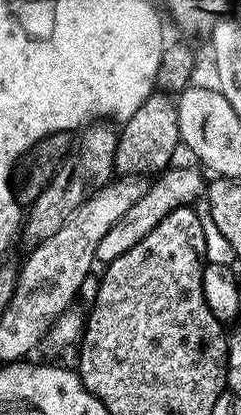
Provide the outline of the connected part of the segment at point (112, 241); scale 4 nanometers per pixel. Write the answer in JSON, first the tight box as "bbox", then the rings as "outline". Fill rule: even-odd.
{"bbox":[94,166,204,265],"outline":[[[171,166],[161,172],[155,178],[158,180],[147,186],[144,197],[140,197],[140,201],[136,201],[136,205],[132,205],[132,209],[128,209],[128,213],[124,213],[124,217],[120,217],[120,221],[116,221],[116,225],[112,225],[112,229],[108,229],[104,237],[100,237],[100,243],[96,245],[94,253],[94,258],[99,264],[105,265],[116,261],[116,257],[124,257],[124,253],[128,253],[132,245],[140,245],[140,241],[144,241],[144,237],[148,237],[148,233],[152,233],[152,229],[156,229],[156,225],[160,225],[160,221],[164,221],[164,217],[172,213],[172,209],[197,204],[197,199],[199,202],[203,198],[204,179],[202,183],[201,175],[203,172],[197,166],[194,166],[195,168],[178,166]]]}

